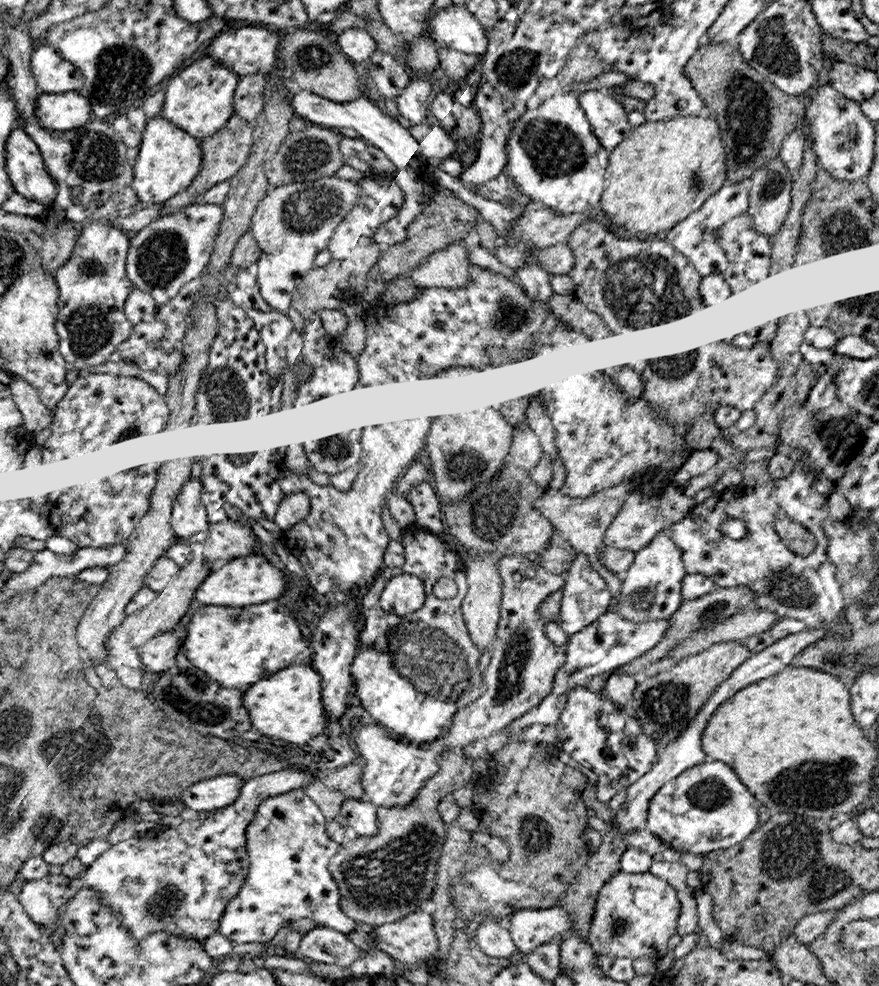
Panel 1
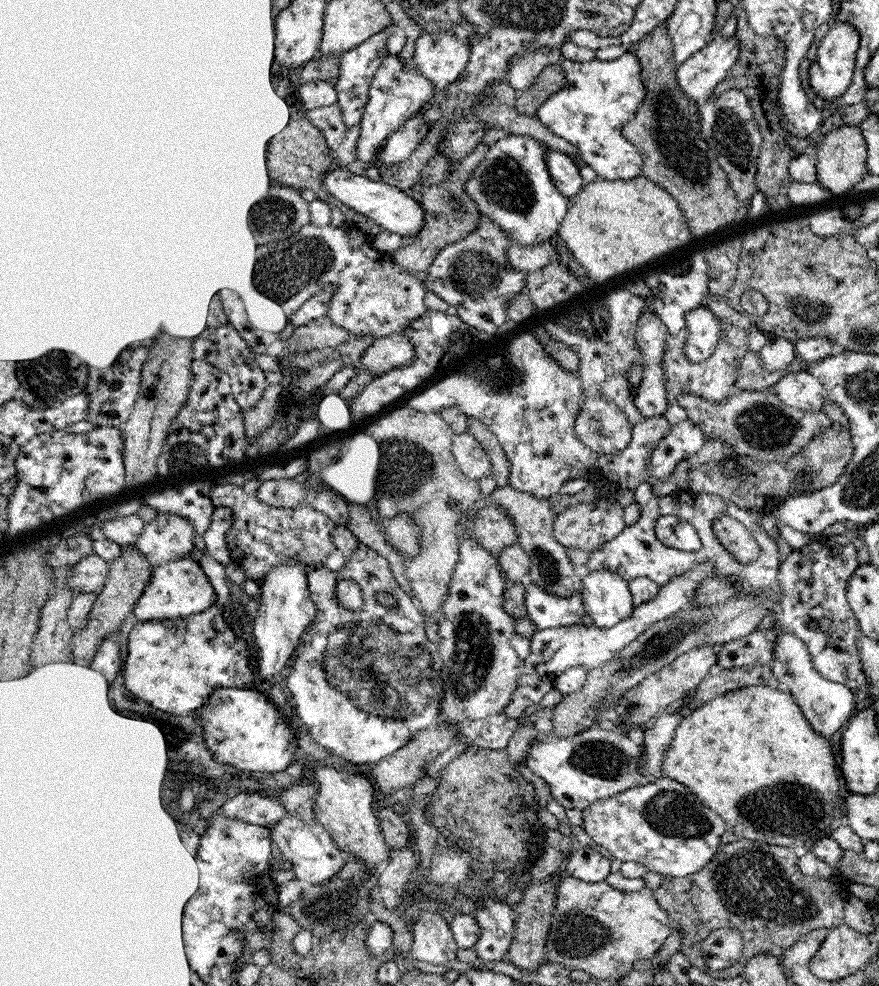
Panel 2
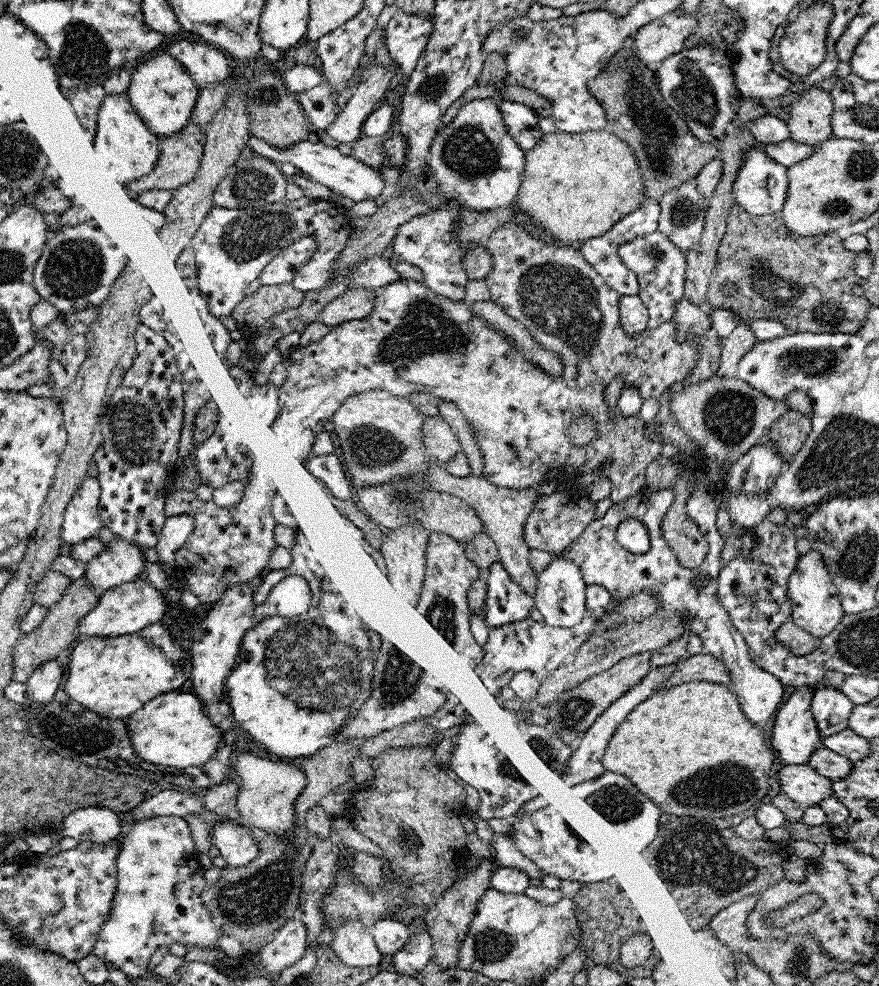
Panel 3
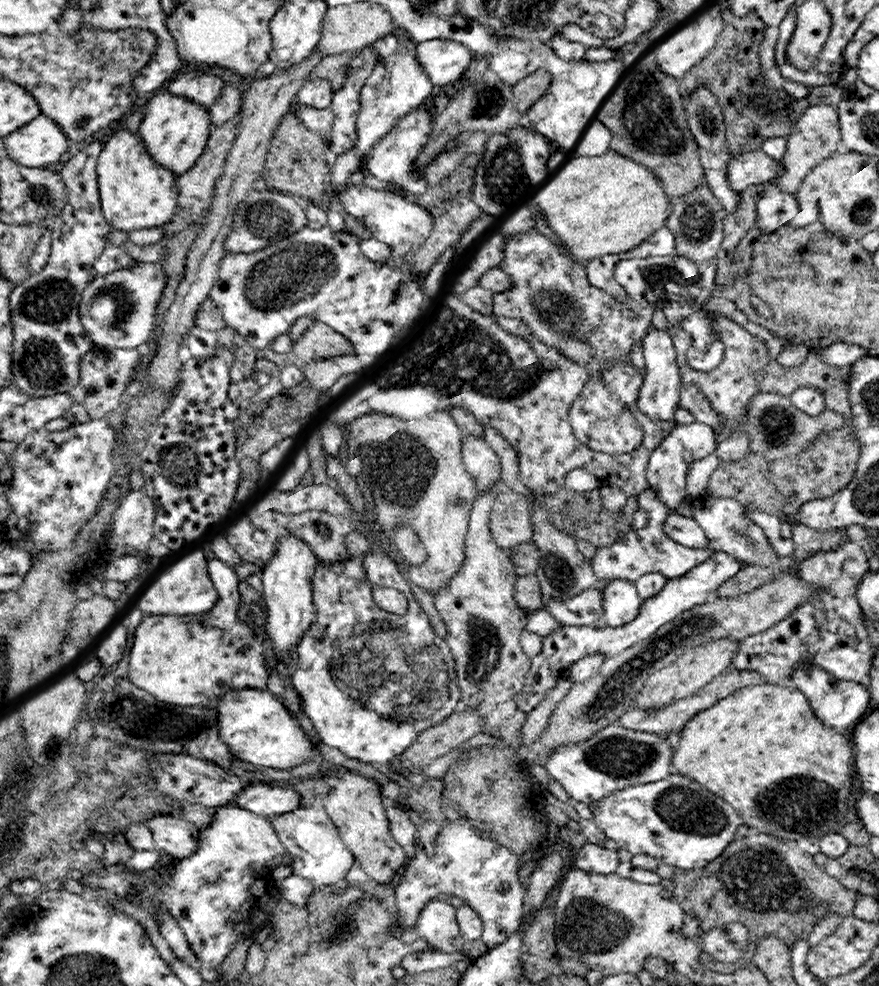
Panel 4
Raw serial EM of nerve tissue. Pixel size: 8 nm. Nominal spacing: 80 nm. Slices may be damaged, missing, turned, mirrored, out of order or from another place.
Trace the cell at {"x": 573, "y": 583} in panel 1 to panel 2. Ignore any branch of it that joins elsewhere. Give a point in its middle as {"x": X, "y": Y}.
{"x": 548, "y": 611}

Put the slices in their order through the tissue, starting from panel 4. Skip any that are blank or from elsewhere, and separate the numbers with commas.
4, 2, 3, 1

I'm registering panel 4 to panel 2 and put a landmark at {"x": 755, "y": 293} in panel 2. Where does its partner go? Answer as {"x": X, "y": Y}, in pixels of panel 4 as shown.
{"x": 767, "y": 303}

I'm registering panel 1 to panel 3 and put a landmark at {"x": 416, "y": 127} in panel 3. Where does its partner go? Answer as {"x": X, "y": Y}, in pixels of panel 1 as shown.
{"x": 498, "y": 103}

